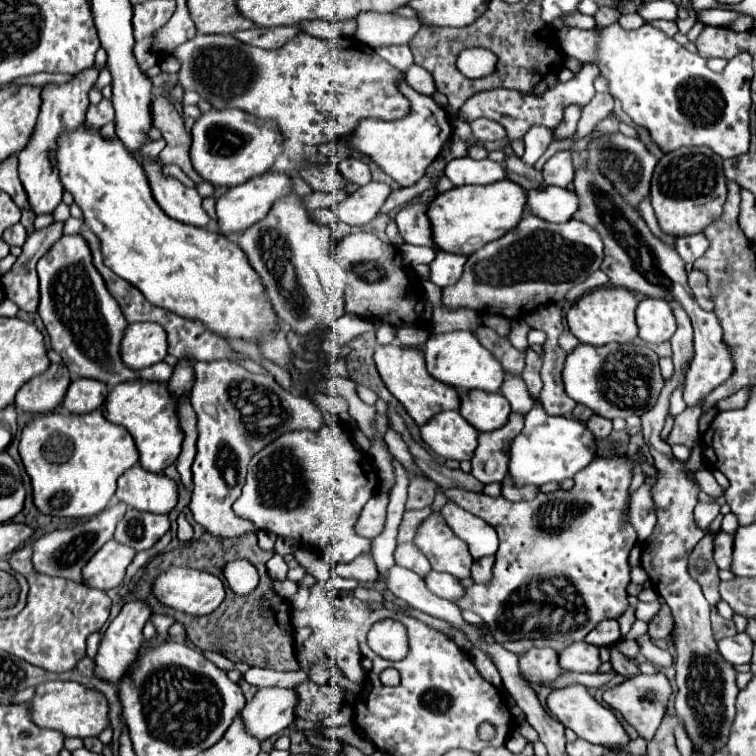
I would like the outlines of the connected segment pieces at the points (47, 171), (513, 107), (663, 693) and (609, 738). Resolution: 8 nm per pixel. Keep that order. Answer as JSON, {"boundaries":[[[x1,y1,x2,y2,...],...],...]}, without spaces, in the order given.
{"boundaries":[[[86,68,84,72,78,72,70,82,66,84,44,84,42,86,42,106,40,106,40,116,38,124,34,128,34,134,26,148,18,152,18,172,22,186,28,194,28,204,36,216,40,214,52,214,54,208,62,202,64,188,60,184,56,164,52,164,52,148,62,130,72,130,78,128,84,122,86,108,88,108,88,92,94,88,98,80,98,70,96,68]],[[586,64,570,82,556,84,544,96,522,96,520,92,512,92,512,90,504,90,504,88,480,92,464,104,462,112,458,112,458,118,464,118,466,122,472,122,476,118,490,118,490,120,504,126,506,136,512,142,522,138,532,124,544,124,544,126,554,130,562,122,564,108,568,108,570,104,576,104,576,106,582,108,592,100,592,96,596,94,596,90,594,90,594,78,596,76,598,76,598,68,594,64]],[[658,670,656,674,636,674,636,676,630,676,626,678,622,684,614,686,614,688,608,688,604,692,604,702,622,714,622,718,634,726,634,730,638,732,638,736,642,736,646,742,654,738,662,718,666,716,666,706,668,706,668,698,672,694,672,686,666,678,666,674,662,670]],[[566,686,566,688,554,688,548,696,546,696,546,706,550,710,550,714,562,722,566,728,572,728,578,738,584,738,592,744,600,744,604,748,620,748,626,746,630,742,630,738,626,736,622,724,618,722,618,718,614,716,614,712,610,708,604,708,602,704,598,704,584,686]]]}

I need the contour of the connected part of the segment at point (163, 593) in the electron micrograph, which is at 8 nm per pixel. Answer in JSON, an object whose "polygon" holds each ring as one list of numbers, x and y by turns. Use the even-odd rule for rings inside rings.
{"polygon":[[168,568,166,572,158,574,154,584,152,584,152,594,156,596,156,600,172,610,178,612,186,612,192,616,204,616,210,614,212,610,216,610,216,606,220,606,220,602,224,600,224,586,222,582,208,574,208,572,200,572,200,570,192,570,192,568]]}

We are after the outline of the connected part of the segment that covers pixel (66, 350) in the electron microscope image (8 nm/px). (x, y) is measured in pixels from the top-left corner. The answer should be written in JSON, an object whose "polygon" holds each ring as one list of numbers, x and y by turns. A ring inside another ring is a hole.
{"polygon":[[80,234,74,236,62,236,50,250,48,254,44,254,38,262,38,278,40,278,40,308,38,314,48,330,50,336,50,344,52,350,56,350,64,364,68,366,70,374,76,376,84,376,84,378,96,378,96,380,104,380,110,388,132,380,132,378,144,378,144,380,156,380,156,382,166,382,172,376,172,366,168,366,166,362,158,362,150,368,144,368,140,372,134,372,130,368,124,366,122,358,120,358,120,340,122,340,122,332,128,326,120,306,116,304,116,300,112,300,112,296,108,296,108,290,104,288,104,280,102,276,96,272,94,264,92,264,92,256,88,252,88,244]]}

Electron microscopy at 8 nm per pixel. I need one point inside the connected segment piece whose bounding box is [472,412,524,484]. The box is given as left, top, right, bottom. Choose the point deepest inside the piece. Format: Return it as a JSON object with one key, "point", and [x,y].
{"point":[490,463]}

